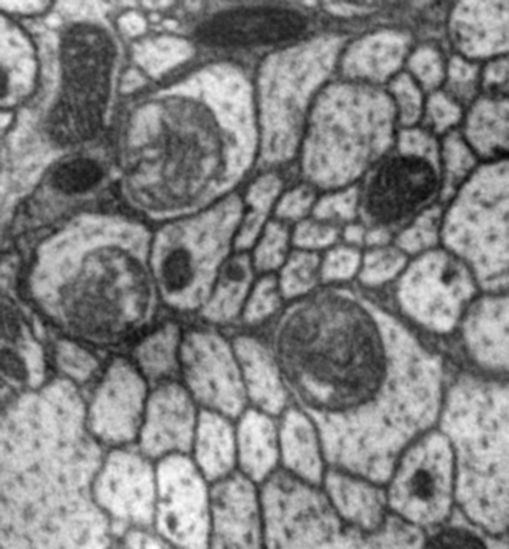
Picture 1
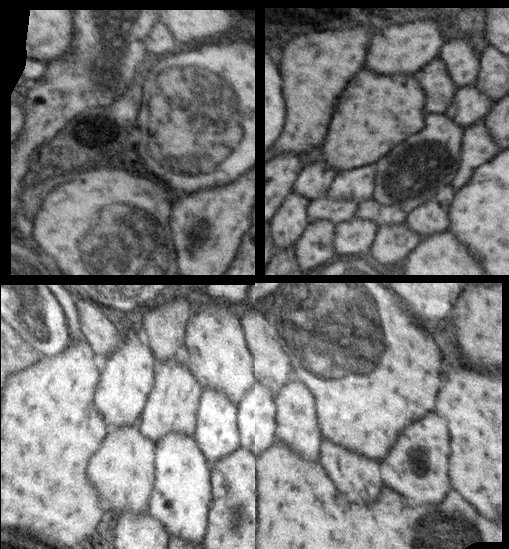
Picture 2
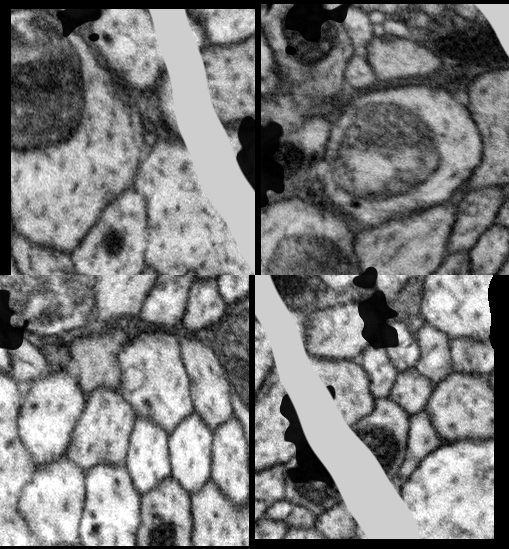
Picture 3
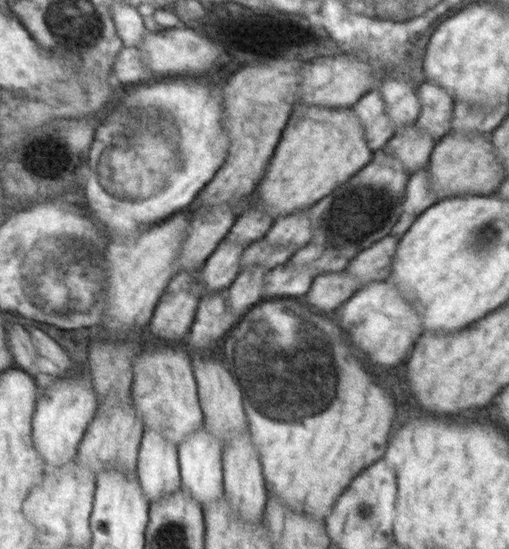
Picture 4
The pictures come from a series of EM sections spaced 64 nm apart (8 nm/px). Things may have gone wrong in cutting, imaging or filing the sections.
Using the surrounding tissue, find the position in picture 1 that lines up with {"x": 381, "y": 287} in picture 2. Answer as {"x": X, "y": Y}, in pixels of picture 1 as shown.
{"x": 382, "y": 313}

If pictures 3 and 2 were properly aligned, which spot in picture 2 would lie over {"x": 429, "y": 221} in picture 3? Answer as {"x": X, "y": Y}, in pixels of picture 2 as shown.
{"x": 229, "y": 201}

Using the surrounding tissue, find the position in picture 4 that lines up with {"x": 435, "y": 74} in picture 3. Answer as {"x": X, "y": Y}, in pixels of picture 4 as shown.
{"x": 201, "y": 63}

